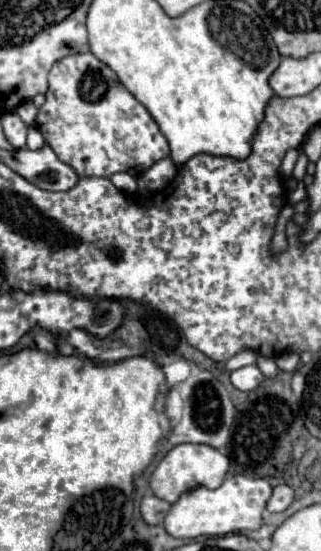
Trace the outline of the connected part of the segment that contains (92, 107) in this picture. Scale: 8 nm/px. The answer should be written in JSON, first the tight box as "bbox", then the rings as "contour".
{"bbox":[38,53,170,177],"contour":[[[78,53],[56,61],[48,75],[48,93],[46,103],[38,111],[38,129],[44,135],[44,141],[52,147],[60,161],[70,165],[78,177],[110,177],[118,171],[126,171],[134,177],[142,175],[156,161],[170,155],[166,137],[160,133],[160,127],[148,113],[148,109],[138,103],[132,93],[118,81],[116,73],[98,61],[92,53]]]}

